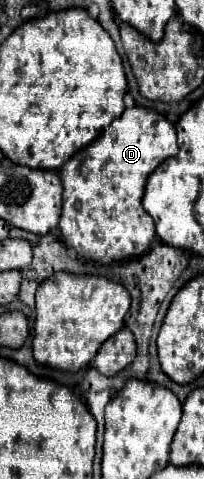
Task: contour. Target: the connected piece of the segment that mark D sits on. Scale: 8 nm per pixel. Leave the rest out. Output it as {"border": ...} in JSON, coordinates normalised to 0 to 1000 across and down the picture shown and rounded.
{"border":[[[608,219],[598,242],[480,292],[402,309],[294,351],[314,388],[294,489],[314,509],[382,534],[490,551],[676,539],[696,526],[725,526],[765,476],[745,451],[696,434],[716,372],[775,342],[863,322],[863,267],[843,255],[775,234]]]}

